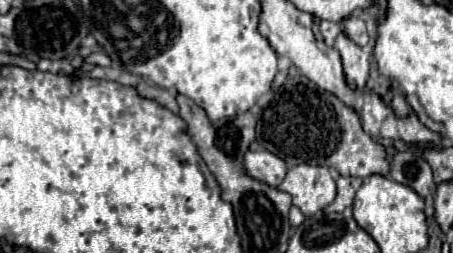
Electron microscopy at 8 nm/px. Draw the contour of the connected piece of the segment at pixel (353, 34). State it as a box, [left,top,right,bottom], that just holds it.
[342,17,370,47]

